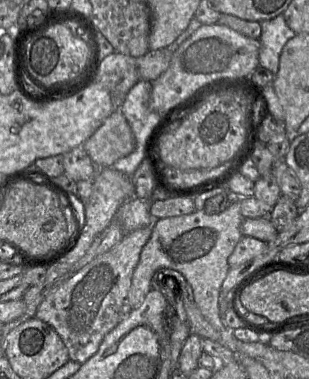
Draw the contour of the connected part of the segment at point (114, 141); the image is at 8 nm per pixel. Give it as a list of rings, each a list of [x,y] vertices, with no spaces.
[[[115,109],[82,147],[98,168],[108,168],[133,152],[136,140],[121,110]]]

